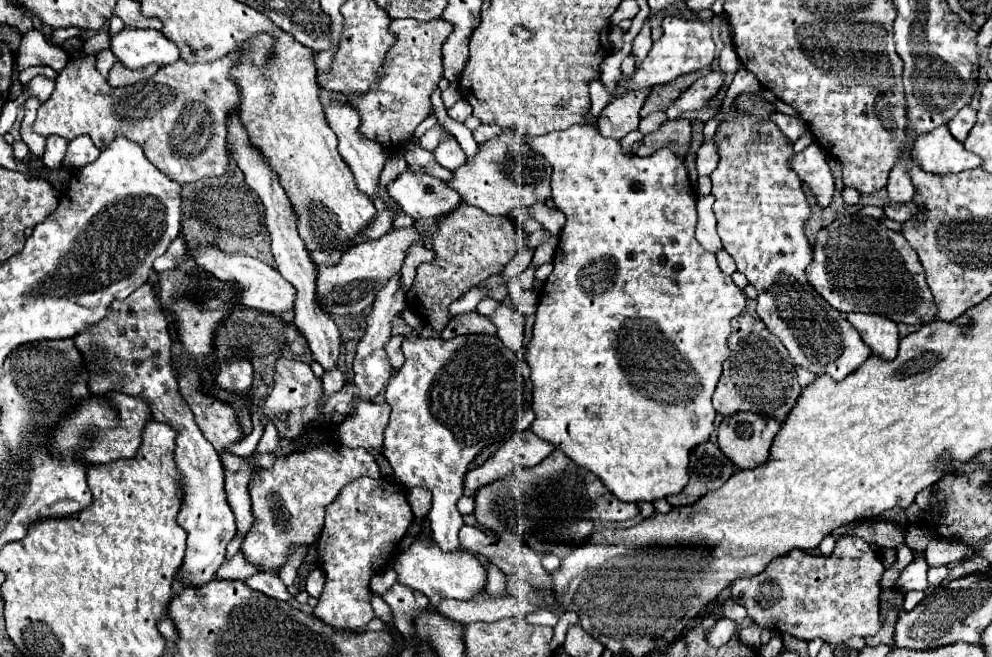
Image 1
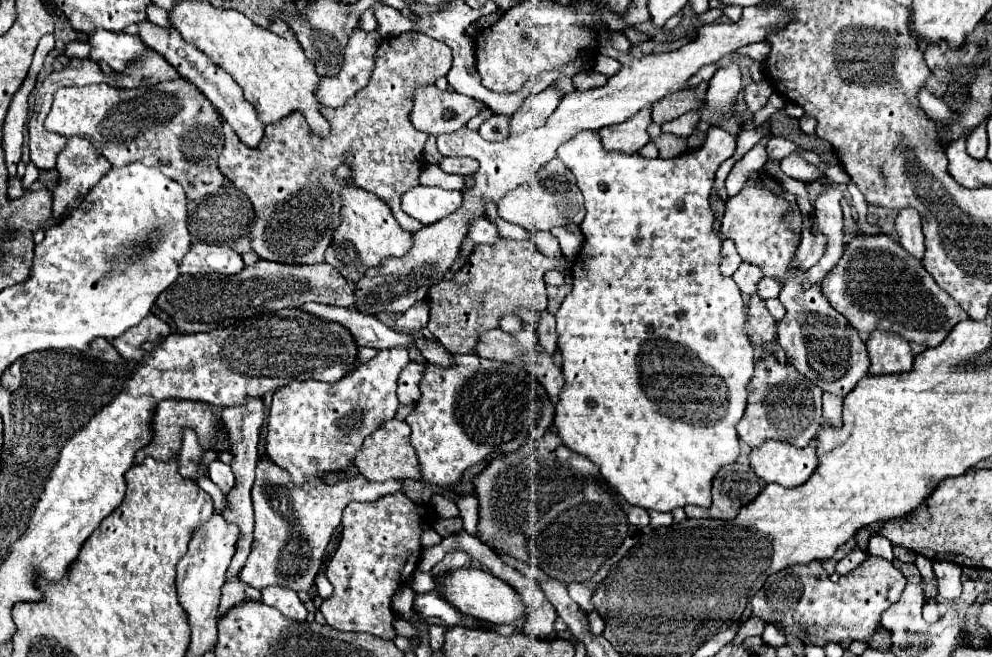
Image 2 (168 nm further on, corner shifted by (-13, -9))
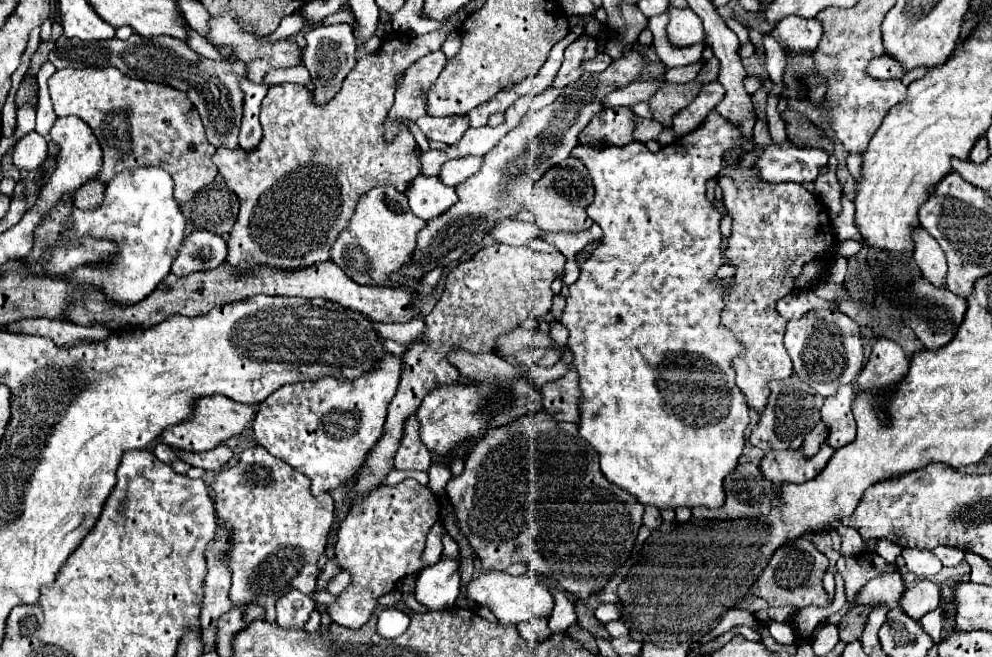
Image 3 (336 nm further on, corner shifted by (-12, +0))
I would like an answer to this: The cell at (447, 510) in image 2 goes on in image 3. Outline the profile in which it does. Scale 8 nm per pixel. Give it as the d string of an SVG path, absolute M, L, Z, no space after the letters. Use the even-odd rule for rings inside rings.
M434 462L432 464L432 468L428 470L428 474L430 474L430 490L434 492L434 494L444 494L444 488L446 488L446 482L452 478L452 474L450 474L450 470L442 464L442 462Z

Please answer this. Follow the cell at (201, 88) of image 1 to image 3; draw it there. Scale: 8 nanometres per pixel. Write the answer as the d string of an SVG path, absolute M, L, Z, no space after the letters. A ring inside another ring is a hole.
M116 68L56 70L48 86L56 116L78 116L96 134L104 152L98 182L108 184L124 168L158 166L172 176L174 196L180 206L214 182L218 174L212 164L216 148L208 144L200 116L184 92L130 78Z

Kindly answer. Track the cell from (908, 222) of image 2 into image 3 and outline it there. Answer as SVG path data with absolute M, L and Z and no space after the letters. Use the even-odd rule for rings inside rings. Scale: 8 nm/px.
M916 228L914 238L916 238L914 260L918 268L922 270L922 276L936 288L946 288L948 266L946 266L946 256L940 250L938 242L924 228Z

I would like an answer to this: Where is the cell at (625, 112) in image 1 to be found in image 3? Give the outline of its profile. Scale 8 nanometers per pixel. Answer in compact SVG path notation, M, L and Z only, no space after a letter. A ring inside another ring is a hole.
M610 108L588 122L588 128L580 132L578 144L588 144L592 148L626 146L632 142L634 128L636 122L632 108Z

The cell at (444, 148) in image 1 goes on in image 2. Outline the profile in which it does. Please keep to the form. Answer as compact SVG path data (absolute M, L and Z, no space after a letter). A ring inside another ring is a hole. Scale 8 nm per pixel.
M443 157L439 167L445 173L455 173L455 175L473 175L477 171L477 161L471 157Z

